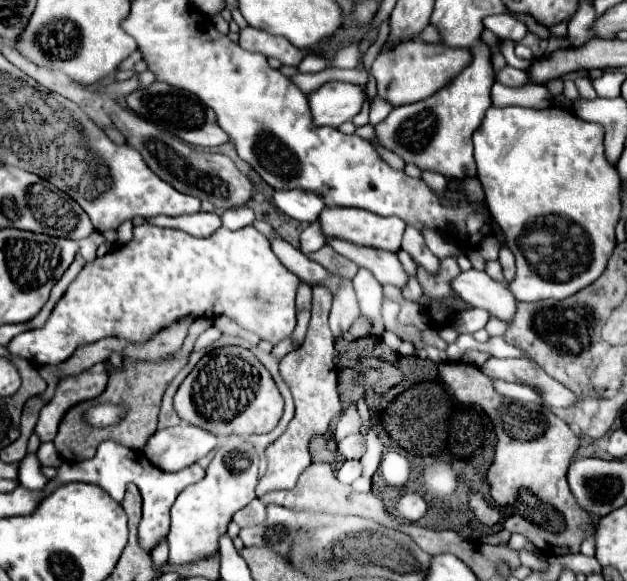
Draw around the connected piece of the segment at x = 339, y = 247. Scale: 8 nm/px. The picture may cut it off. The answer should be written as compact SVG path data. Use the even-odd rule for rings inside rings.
M328 239L326 241L336 253L348 257L354 261L358 267L364 267L372 271L372 275L380 281L380 285L396 285L402 287L408 279L406 271L402 269L396 253L388 253L384 249L372 249L372 247L362 247L362 245L352 245L350 241L340 241L340 239Z

